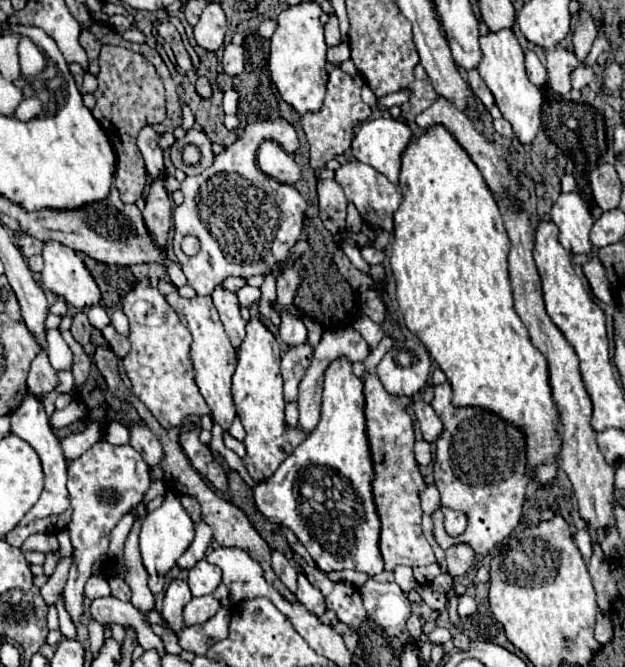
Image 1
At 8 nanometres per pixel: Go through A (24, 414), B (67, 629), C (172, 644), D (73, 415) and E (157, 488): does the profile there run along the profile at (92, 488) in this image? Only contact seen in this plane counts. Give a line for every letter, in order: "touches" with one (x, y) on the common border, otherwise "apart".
A: touches (68, 495)
B: touches (67, 609)
C: apart
D: apart
E: touches (145, 492)

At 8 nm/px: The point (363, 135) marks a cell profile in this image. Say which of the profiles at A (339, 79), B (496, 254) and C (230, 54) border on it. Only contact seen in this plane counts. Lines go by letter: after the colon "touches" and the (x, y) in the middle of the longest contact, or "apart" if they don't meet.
A: touches (356, 131)
B: touches (400, 159)
C: apart

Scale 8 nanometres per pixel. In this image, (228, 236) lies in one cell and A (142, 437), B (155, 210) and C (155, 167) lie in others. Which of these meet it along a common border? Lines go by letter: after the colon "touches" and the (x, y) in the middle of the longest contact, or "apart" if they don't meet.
A: apart
B: touches (172, 214)
C: apart

